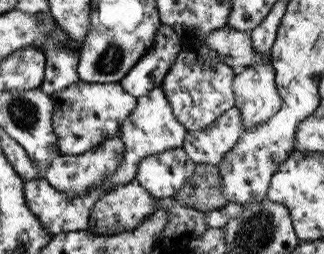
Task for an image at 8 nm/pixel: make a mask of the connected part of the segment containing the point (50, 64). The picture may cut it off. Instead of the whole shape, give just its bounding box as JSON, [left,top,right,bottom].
[39,45,79,95]

